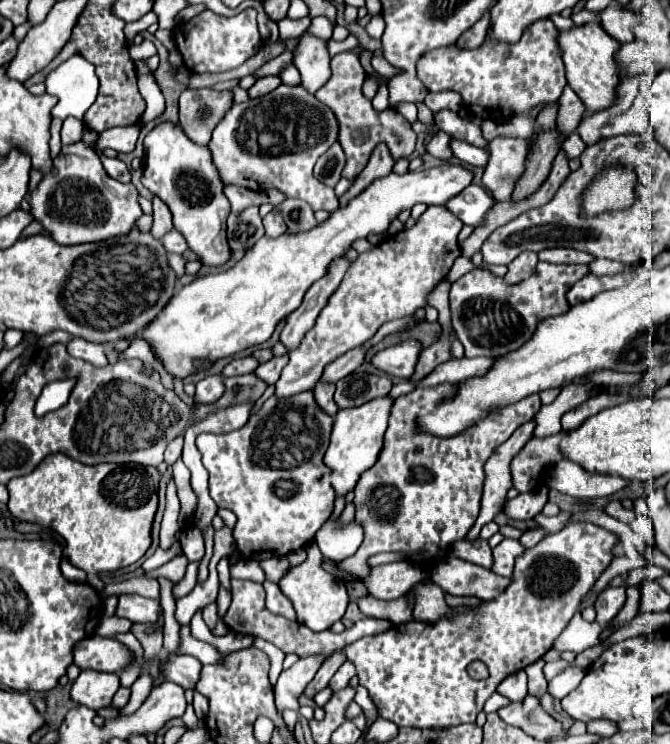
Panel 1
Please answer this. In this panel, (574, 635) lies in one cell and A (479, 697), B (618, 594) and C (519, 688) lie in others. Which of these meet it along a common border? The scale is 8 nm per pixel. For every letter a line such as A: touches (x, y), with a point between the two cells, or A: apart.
A: touches (564, 628)
B: touches (599, 624)
C: apart

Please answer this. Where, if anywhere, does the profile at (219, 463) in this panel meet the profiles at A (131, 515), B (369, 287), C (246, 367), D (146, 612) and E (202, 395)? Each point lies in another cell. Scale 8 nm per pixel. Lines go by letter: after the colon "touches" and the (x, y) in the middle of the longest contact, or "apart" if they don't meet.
A: apart
B: touches (291, 396)
C: apart
D: apart
E: apart

